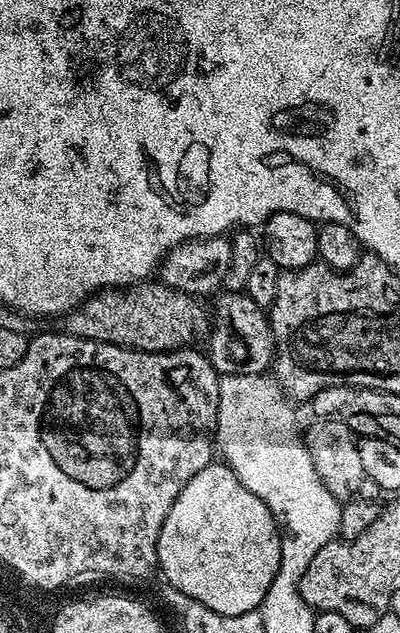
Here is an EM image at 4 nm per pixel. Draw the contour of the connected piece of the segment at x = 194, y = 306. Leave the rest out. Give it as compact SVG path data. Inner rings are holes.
M145 280L134 286L101 290L90 298L84 299L74 310L63 315L63 333L73 334L75 338L85 338L95 342L105 342L115 346L125 346L128 350L145 350L151 354L162 354L165 350L182 350L193 345L196 337L207 335L210 318L204 315L197 299L191 294L183 294L164 285L159 280Z

